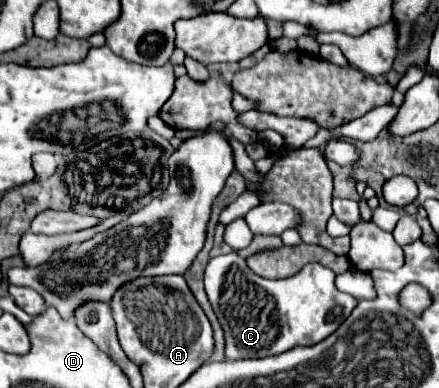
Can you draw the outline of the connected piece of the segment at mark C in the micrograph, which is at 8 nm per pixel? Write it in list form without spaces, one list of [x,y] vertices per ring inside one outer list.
[[[235,250],[210,259],[204,285],[210,305],[224,329],[224,355],[230,361],[270,357],[292,347],[316,345],[332,335],[356,307],[354,297],[340,293],[334,285],[334,273],[320,263],[310,263],[288,279],[272,281],[252,273]]]

